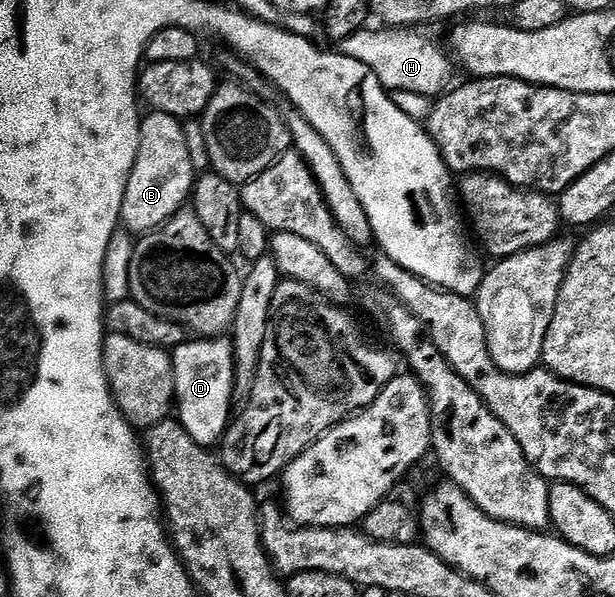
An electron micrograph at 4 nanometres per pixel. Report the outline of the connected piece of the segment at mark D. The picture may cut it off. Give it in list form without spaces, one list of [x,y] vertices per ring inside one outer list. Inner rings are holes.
[[[190,338],[173,349],[172,359],[178,423],[201,448],[210,450],[213,444],[214,447],[221,445],[232,419],[230,407],[236,401],[233,343],[226,338]]]

